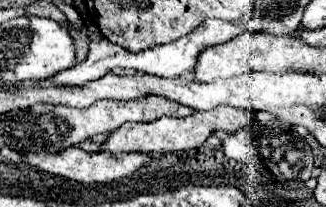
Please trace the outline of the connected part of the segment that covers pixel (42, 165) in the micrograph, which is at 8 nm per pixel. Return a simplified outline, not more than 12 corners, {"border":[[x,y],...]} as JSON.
{"border":[[25,153],[41,171],[83,185],[119,181],[153,157],[149,153]]}

